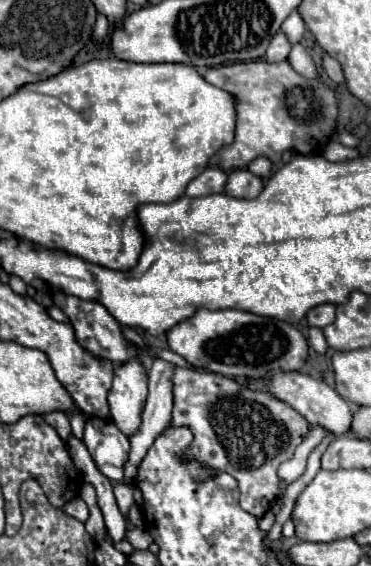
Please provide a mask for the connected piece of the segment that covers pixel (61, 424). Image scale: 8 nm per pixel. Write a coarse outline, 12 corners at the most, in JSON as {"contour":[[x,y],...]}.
{"contour":[[56,411],[44,415],[62,441],[70,439],[68,415]]}

